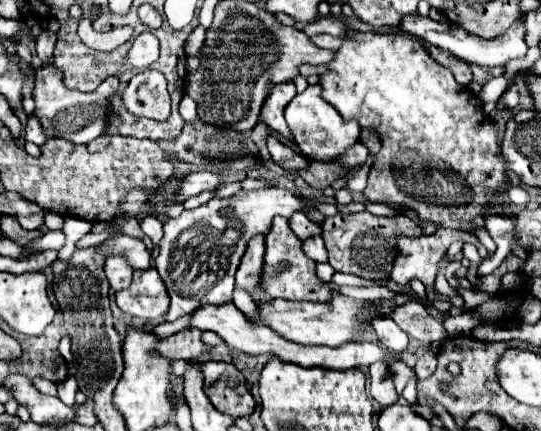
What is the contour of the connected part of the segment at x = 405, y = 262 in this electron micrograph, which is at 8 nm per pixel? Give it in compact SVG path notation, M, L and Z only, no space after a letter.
M439 228L435 234L429 236L423 235L420 236L420 238L398 238L398 240L396 240L398 254L396 254L396 258L394 258L390 278L392 278L396 284L400 284L400 286L408 286L412 278L418 278L420 282L424 282L426 294L432 298L432 296L436 294L436 292L432 290L432 284L434 284L434 280L436 280L436 274L432 274L432 272L436 270L438 260L442 258L442 254L448 250L450 244L457 241L475 244L482 258L485 258L488 254L485 246L479 242L474 234L450 228Z

